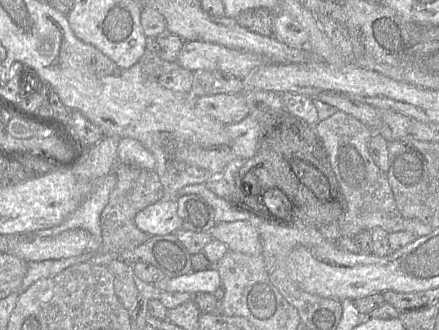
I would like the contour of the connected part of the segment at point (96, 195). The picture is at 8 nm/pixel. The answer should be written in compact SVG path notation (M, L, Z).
M110 172L93 181L92 191L64 221L54 227L37 230L32 234L39 237L56 236L71 229L85 229L102 242L100 226L101 213L108 203L110 193L116 184L116 176Z

